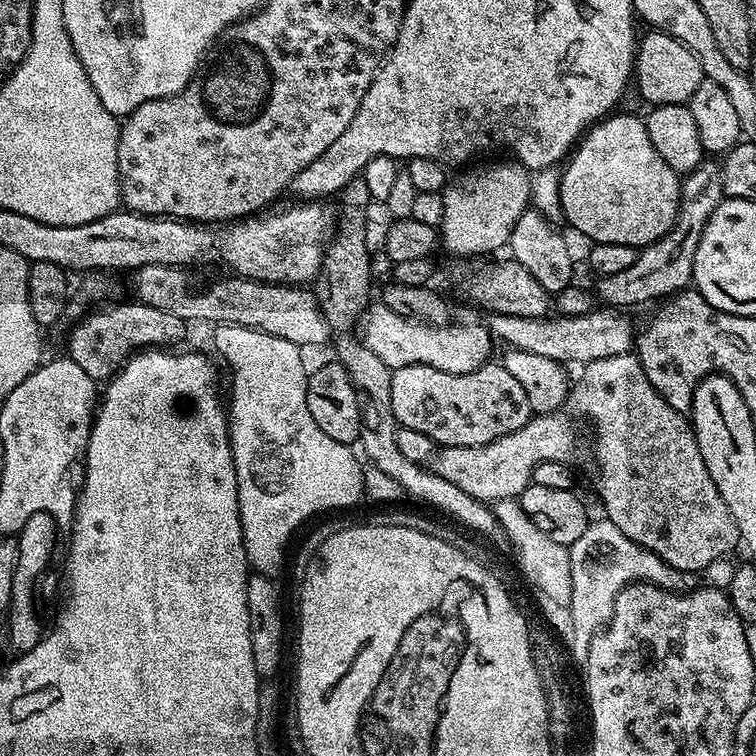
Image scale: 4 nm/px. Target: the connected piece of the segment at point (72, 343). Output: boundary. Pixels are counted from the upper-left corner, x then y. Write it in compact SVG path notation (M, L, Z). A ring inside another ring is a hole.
M108 302L97 312L92 312L89 316L84 316L72 328L72 333L68 336L68 348L66 355L74 362L78 362L78 366L85 374L90 374L90 378L97 382L107 382L119 372L124 363L132 356L137 355L141 350L160 350L165 346L176 346L180 339L184 336L184 328L186 321L178 318L178 314L169 314L166 310L158 310L154 306L146 306L139 302L131 302L132 304L112 304L116 302Z

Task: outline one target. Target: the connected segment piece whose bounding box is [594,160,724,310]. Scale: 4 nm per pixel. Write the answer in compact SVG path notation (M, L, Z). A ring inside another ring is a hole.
M711 160L698 165L692 172L683 177L680 185L680 205L676 220L672 229L662 238L658 238L652 244L639 249L634 266L622 270L619 274L601 276L595 282L594 292L605 305L617 310L632 310L635 304L648 304L663 301L665 298L674 296L678 292L685 291L692 284L692 271L694 270L694 254L698 254L698 242L702 242L702 230L706 230L706 222L710 222L710 214L714 212L720 201L724 198L724 184L721 182L721 167Z

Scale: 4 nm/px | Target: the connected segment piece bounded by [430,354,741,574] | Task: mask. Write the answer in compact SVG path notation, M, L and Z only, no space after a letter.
M634 354L598 358L583 365L579 372L580 377L577 380L575 377L563 410L545 416L533 415L518 430L489 444L440 448L430 461L431 471L475 500L515 500L532 483L534 466L541 462L573 463L576 420L589 420L600 431L600 481L596 484L596 492L604 503L603 515L614 522L626 538L658 554L664 564L689 574L710 567L712 562L735 546L737 548L741 541L738 526L734 526L734 518L730 518L730 510L726 510L726 502L722 502L722 494L718 494L718 486L714 486L706 462L702 462L691 423L685 413L671 408L666 398L650 386L650 378L646 378L646 370L642 370L639 358Z

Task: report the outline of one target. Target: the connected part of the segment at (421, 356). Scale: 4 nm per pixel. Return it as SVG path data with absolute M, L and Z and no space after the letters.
M383 302L369 303L358 321L358 335L364 345L388 368L401 368L411 364L434 366L446 374L470 374L493 359L494 337L483 323L480 324L427 324L424 320L411 320Z

